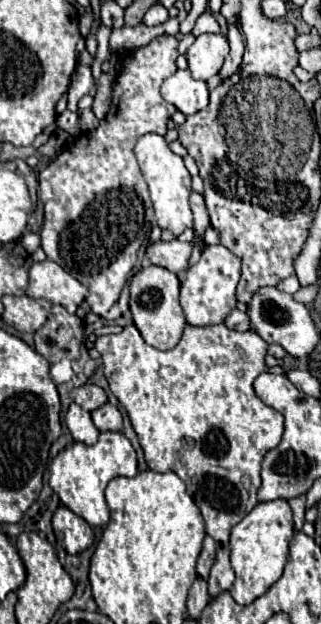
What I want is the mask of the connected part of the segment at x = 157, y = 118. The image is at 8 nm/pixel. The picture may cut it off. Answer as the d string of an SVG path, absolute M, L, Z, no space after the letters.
M168 34L130 52L114 80L112 104L100 126L90 134L80 134L38 174L40 200L44 202L42 248L48 260L60 264L90 290L86 302L102 318L116 304L138 260L138 250L148 242L154 226L154 210L134 156L134 144L150 132L166 134L166 124L176 108L160 96L160 86L176 72L176 58L178 40Z

